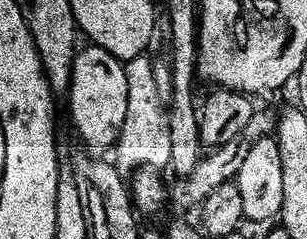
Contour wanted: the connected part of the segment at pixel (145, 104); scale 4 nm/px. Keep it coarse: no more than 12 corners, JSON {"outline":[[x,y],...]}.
{"outline":[[151,57],[126,63],[114,165],[171,164],[171,120]]}

